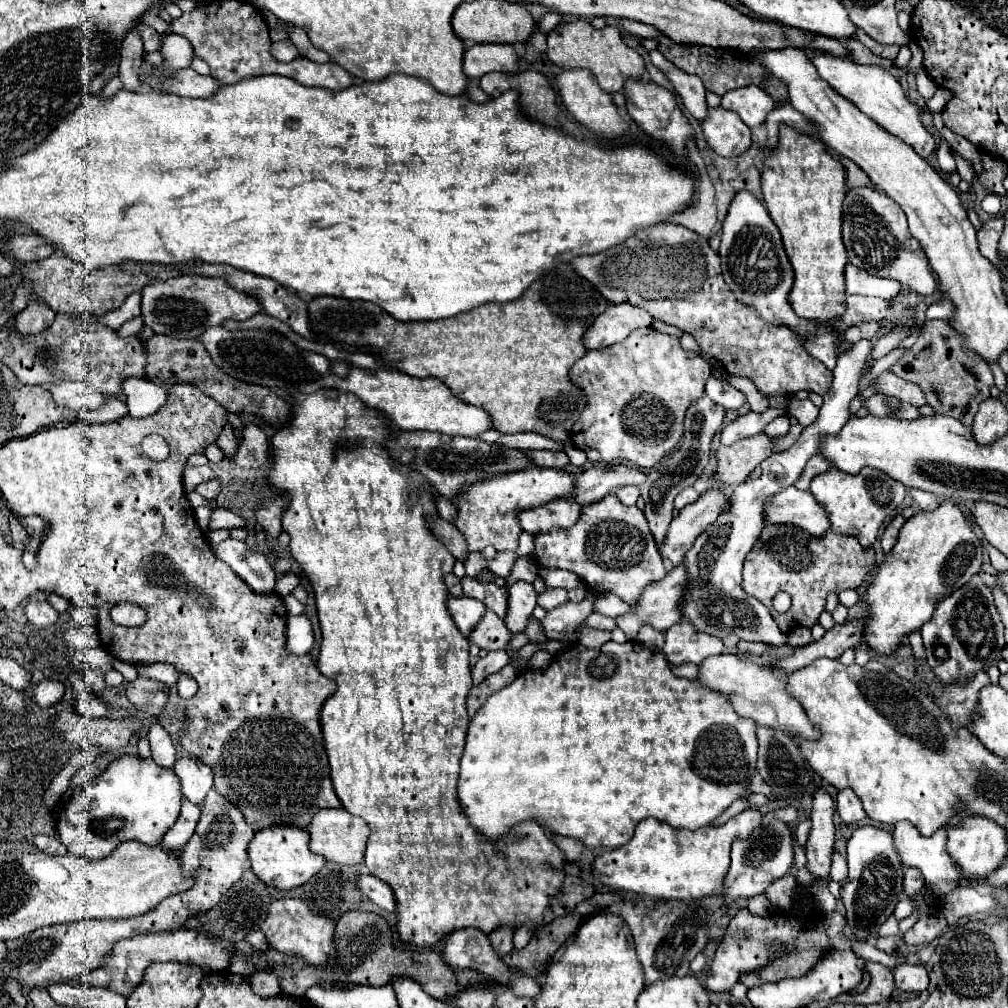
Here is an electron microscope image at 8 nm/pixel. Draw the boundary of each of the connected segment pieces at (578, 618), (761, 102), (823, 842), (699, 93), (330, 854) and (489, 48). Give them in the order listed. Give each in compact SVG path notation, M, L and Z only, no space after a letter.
M587 592L581 602L567 602L547 612L547 616L541 620L545 636L549 640L565 640L571 636L587 620L587 616L593 614L593 600L595 594Z
M743 86L727 92L721 98L721 106L725 110L733 110L741 116L741 120L753 128L765 122L765 116L775 108L773 98L759 86Z
M817 786L813 794L813 810L811 810L813 828L805 844L807 868L815 878L829 878L831 852L835 842L833 812L835 812L835 804L831 794L823 786Z
M659 50L649 52L649 58L671 80L671 84L675 86L677 94L681 96L685 108L691 112L691 116L701 122L707 112L707 102L705 102L705 86L699 80L699 76L693 76L693 74L679 70Z
M323 808L313 816L309 824L309 834L311 834L309 848L315 854L321 854L327 860L333 860L339 864L359 864L363 860L365 844L369 838L369 826L365 824L365 820L345 812L343 808Z
M467 44L463 52L463 72L481 78L489 72L517 72L517 54L511 44Z

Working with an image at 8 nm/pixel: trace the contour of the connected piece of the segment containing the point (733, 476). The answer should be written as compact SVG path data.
M757 434L753 438L739 440L733 446L719 446L717 450L717 476L723 484L741 484L749 478L753 468L775 454L775 440L767 434Z

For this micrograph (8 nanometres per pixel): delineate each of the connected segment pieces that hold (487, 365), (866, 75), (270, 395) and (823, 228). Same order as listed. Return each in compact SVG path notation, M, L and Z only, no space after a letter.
M559 264L555 270L535 280L525 290L525 296L513 302L485 304L445 320L399 322L371 302L331 296L317 296L309 302L311 330L317 330L321 338L353 346L373 346L377 356L381 352L381 358L389 368L397 368L417 378L433 376L443 380L453 394L469 404L485 408L491 414L493 428L503 434L537 432L551 440L565 440L569 428L573 428L577 416L585 408L585 392L575 388L569 380L569 370L581 356L585 356L587 348L583 346L583 336L601 312L605 312L603 294L589 280L579 276L571 264Z
M819 54L813 58L813 64L817 66L819 76L829 82L841 96L845 96L847 100L853 100L853 104L857 104L857 108L867 114L869 118L873 118L881 128L885 128L887 132L899 136L901 140L905 140L909 146L915 148L915 152L921 158L931 158L935 152L935 138L923 128L921 120L919 120L919 106L913 104L901 84L897 82L897 78L885 70L883 66L861 66L855 64L851 60L845 58L831 58L825 54Z
M155 334L151 340L145 342L145 350L147 350L147 366L145 366L147 378L165 390L169 390L173 384L189 382L201 388L205 396L223 404L229 412L247 412L257 416L259 420L271 420L275 424L283 424L289 418L291 406L287 404L285 398L277 396L271 388L245 384L243 380L233 380L233 376L221 372L221 368L213 364L213 358L209 356L209 352L205 352L199 340L179 340L179 338Z
M779 126L779 144L763 158L761 190L795 270L789 302L797 316L817 324L833 322L845 312L843 268L847 264L847 252L841 240L843 184L847 188L845 168L827 152L823 142L795 132L791 126Z

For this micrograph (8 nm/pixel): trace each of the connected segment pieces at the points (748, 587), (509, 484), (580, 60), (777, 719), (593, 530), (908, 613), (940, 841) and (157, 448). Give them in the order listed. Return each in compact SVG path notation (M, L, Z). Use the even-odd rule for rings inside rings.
M767 524L761 538L745 558L743 590L769 608L771 616L781 626L781 630L789 630L793 622L803 626L813 626L817 624L817 618L825 608L827 594L861 586L873 564L875 564L875 550L861 548L861 544L857 544L857 538L853 536L829 530L823 536L815 538L807 532L801 532L801 528L785 524L781 526ZM781 590L791 594L793 598L793 604L785 614L779 614L771 606L773 596Z
M539 466L525 468L525 472L515 472L509 476L495 478L495 480L483 480L483 482L471 484L455 500L455 506L459 508L455 526L465 536L469 552L479 552L487 546L493 546L497 552L515 550L519 544L519 534L523 532L517 520L519 512L549 504L551 500L573 496L575 484L577 484L577 474L569 470L539 468Z
M571 20L571 22L561 22L547 34L547 56L553 64L561 68L587 68L595 74L599 86L605 92L619 92L623 88L623 82L627 78L641 78L645 72L643 58L629 48L617 26L605 26L605 28L595 28L587 20Z
M721 654L721 656L709 656L699 664L699 678L701 686L711 688L715 692L721 692L729 698L733 708L739 712L739 716L753 718L757 724L771 726L775 730L787 732L793 736L803 736L807 740L815 740L819 736L819 730L811 726L809 718L805 716L801 704L791 698L785 690L785 672L759 666L753 662L749 654Z
M613 494L605 496L597 504L583 506L581 518L573 528L553 528L547 534L537 534L535 536L535 558L547 568L561 568L561 570L575 572L579 578L583 578L587 588L595 592L603 592L603 590L613 592L621 600L631 602L631 604L639 600L645 586L661 580L667 574L661 562L659 550L655 546L655 540L649 532L645 514L637 506L623 506Z
M943 500L933 512L911 516L891 550L891 556L879 564L877 576L869 582L869 620L865 638L871 648L891 654L903 636L919 630L933 614L935 600L965 586L981 568L983 544L973 532L973 518L963 514L953 500Z
M897 822L893 828L893 838L895 838L895 848L903 860L905 866L913 866L919 868L925 876L925 886L931 888L939 898L945 898L951 890L955 890L957 878L959 878L959 870L953 866L951 856L945 852L945 832L951 828L951 822L945 828L939 828L937 834L925 838L917 832L917 828L913 828L913 824L909 822Z
M149 434L149 436L143 440L143 452L145 452L149 458L153 458L153 460L165 460L170 450L163 436Z

